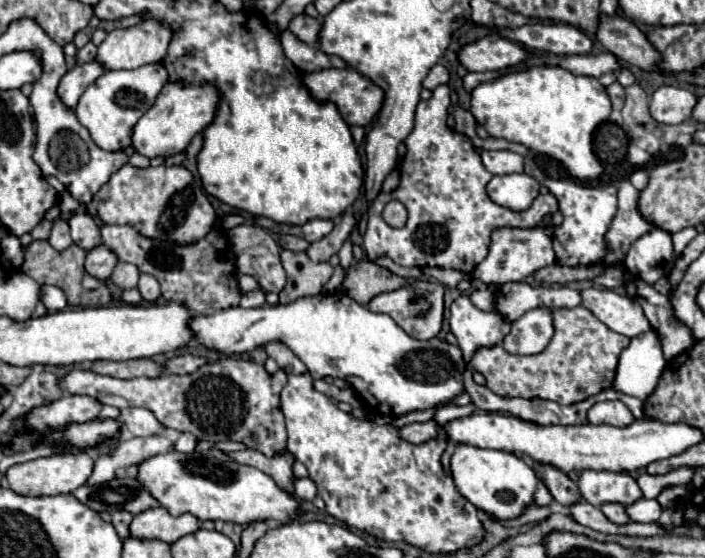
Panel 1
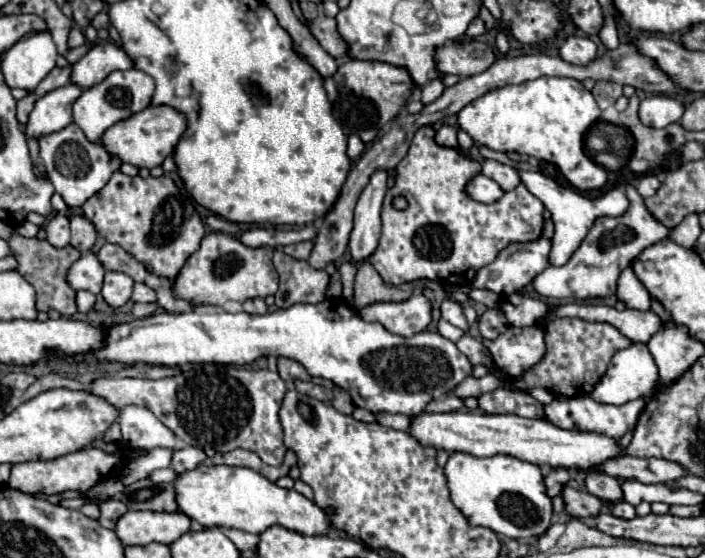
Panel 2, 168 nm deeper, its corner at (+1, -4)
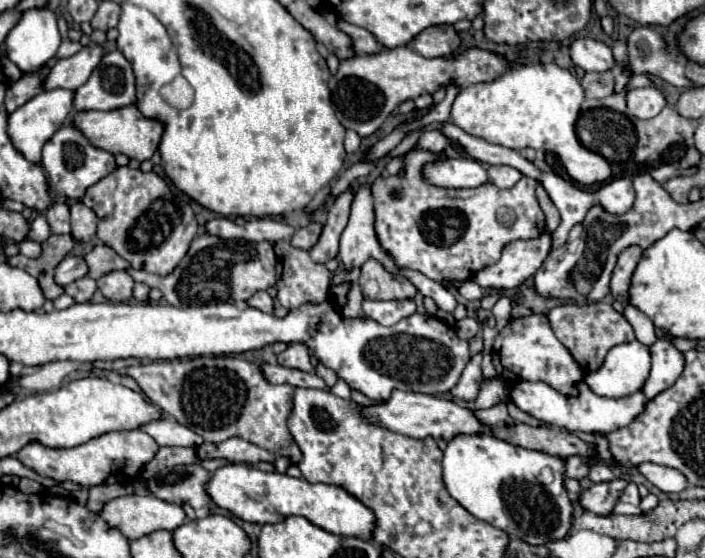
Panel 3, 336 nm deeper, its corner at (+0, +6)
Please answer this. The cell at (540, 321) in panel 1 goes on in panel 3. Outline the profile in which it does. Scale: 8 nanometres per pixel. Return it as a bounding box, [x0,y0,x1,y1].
[493,315,583,395]

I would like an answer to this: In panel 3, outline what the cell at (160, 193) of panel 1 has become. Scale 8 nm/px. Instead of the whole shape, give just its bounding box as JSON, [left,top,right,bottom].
[83,167,199,275]

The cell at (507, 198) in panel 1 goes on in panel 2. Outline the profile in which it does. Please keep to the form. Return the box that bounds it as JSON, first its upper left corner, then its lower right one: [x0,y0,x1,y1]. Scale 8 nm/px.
[466,173,504,203]

